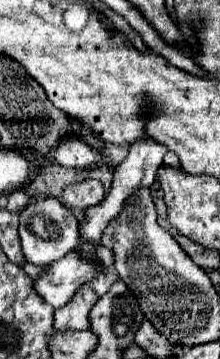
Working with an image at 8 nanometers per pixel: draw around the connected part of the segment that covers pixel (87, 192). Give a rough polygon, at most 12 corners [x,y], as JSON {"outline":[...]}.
{"outline":[[98,179],[66,185],[62,201],[86,209],[104,199]]}

